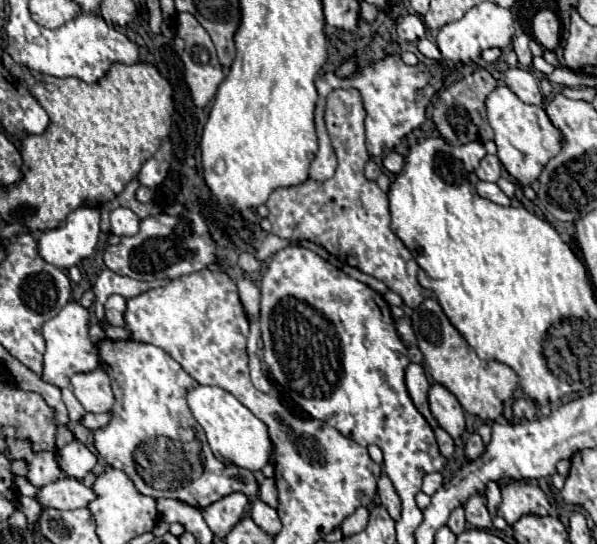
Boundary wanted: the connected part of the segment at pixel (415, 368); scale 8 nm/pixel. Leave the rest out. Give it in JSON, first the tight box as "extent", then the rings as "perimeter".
{"extent":[405,363,439,429],"perimeter":[[[411,363],[411,365],[407,367],[405,381],[407,381],[407,389],[409,389],[409,395],[411,395],[413,403],[415,403],[415,407],[421,411],[421,415],[427,419],[427,423],[429,423],[433,429],[437,429],[439,425],[437,425],[435,417],[433,417],[431,411],[429,411],[429,401],[427,401],[429,381],[427,381],[427,377],[425,377],[423,367]]]}

